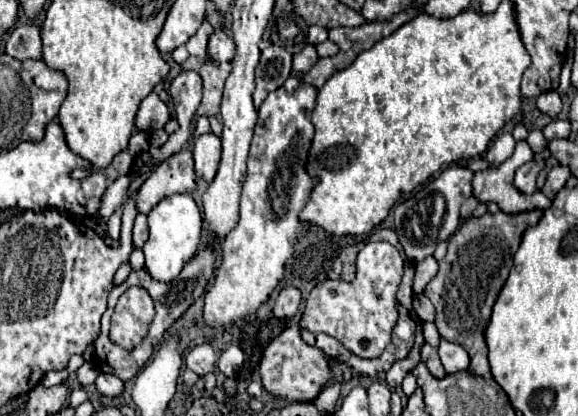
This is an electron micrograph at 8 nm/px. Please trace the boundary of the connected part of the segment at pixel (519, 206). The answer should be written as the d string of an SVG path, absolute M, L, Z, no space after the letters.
M517 141L511 159L501 163L497 169L479 171L473 175L473 195L481 203L495 201L505 213L523 213L531 209L547 209L551 201L547 197L529 197L513 187L515 171L533 159L533 151L527 141Z

